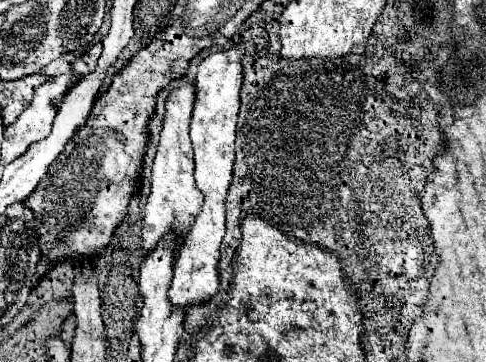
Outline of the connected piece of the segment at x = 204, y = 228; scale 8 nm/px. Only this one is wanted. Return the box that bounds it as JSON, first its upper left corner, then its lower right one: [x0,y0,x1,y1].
[169,46,245,308]

